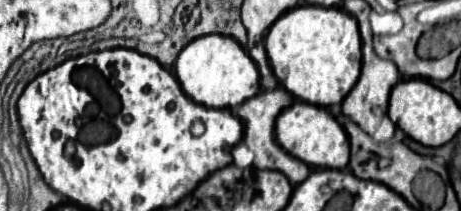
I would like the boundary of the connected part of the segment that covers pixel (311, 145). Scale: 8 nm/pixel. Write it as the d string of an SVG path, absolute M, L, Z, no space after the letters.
M303 101L289 105L275 121L277 143L293 157L301 159L309 167L343 169L349 161L349 137L337 119L323 107L313 107Z

